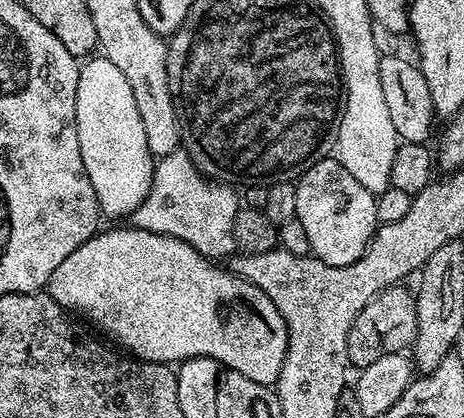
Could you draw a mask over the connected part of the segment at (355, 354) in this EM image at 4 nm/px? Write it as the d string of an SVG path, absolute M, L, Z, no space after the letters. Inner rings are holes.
M405 285L383 289L355 317L352 329L349 330L349 362L360 369L379 361L379 357L391 353L405 353L412 348L417 332L417 300L414 292Z

